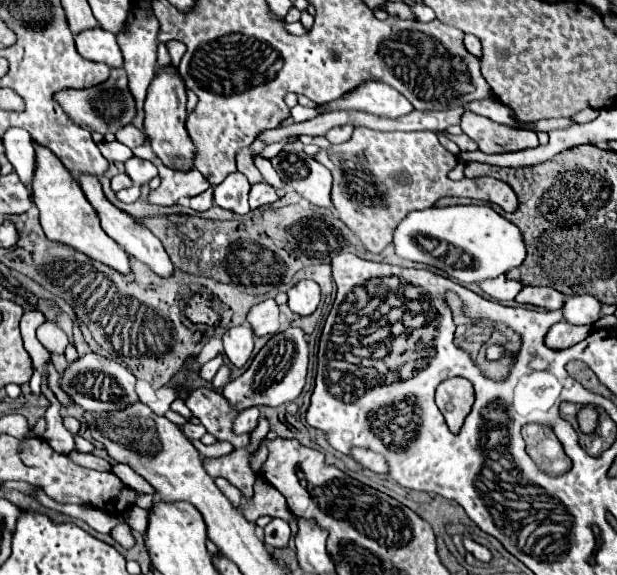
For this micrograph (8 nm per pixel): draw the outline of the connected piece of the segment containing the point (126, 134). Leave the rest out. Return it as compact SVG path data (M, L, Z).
M125 125L125 127L121 127L121 129L115 133L115 137L117 137L119 143L127 145L129 149L133 149L133 147L143 145L143 137L145 137L145 135L139 133L139 129L135 129L133 125Z

